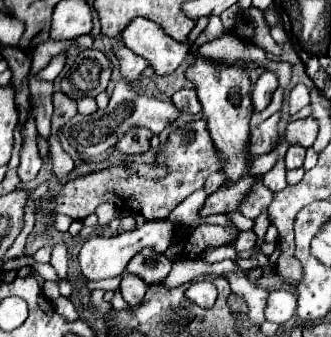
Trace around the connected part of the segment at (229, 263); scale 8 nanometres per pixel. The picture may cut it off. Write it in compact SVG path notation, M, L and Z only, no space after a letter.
M183 256L175 260L175 268L171 270L169 278L165 280L165 286L179 286L185 282L195 280L203 274L223 274L223 272L239 272L233 260L223 260L219 264L207 264L203 258L189 258Z

